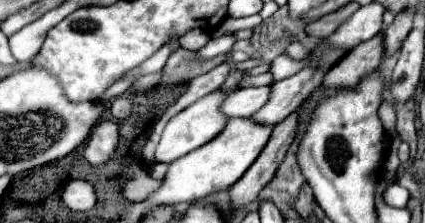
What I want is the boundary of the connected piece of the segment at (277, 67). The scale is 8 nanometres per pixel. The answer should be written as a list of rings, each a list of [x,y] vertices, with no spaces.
[[[281,55],[281,57],[277,57],[277,59],[273,61],[271,73],[273,73],[275,81],[279,81],[279,79],[285,79],[285,77],[295,75],[295,73],[301,71],[305,65],[307,65],[307,59],[305,59],[305,61],[293,61],[293,59]]]

